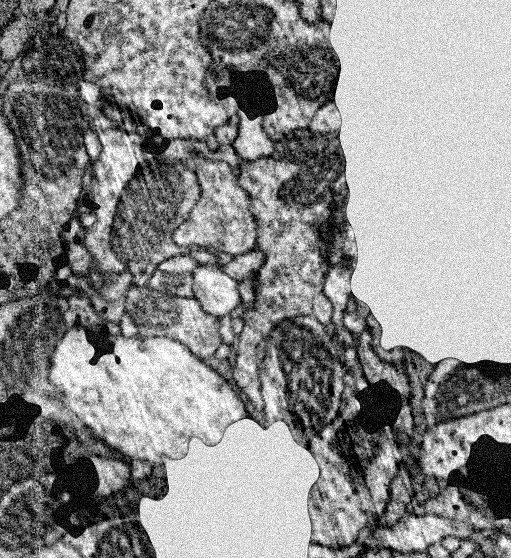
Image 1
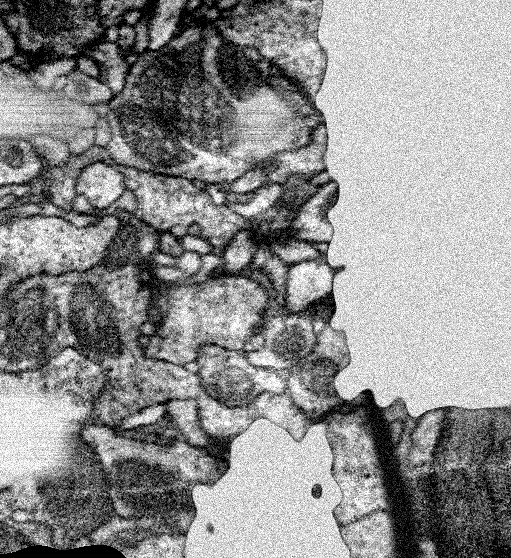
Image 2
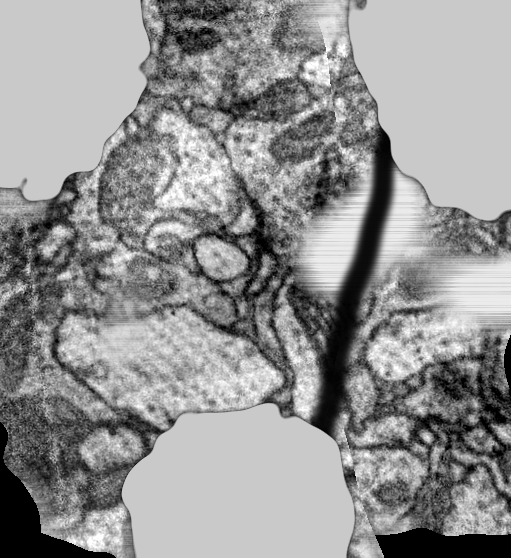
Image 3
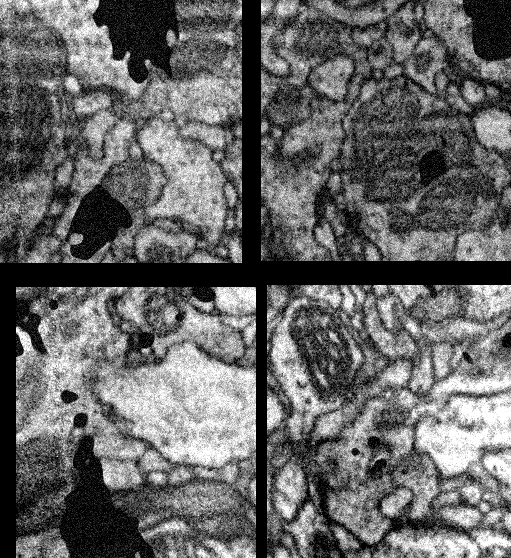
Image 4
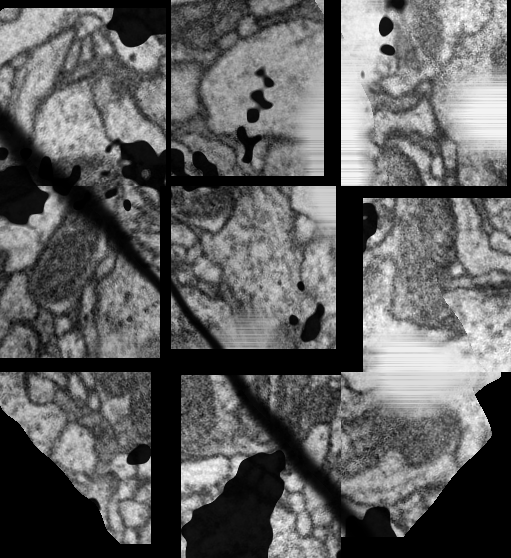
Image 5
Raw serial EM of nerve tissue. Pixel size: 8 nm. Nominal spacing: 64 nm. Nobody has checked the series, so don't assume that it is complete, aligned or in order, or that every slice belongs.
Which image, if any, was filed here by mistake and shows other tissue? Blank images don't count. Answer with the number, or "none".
none

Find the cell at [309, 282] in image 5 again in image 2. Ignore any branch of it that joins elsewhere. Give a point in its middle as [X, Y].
[225, 309]

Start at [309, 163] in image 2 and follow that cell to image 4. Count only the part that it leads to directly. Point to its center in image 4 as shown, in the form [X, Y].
[402, 346]

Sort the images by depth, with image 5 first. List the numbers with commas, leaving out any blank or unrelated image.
5, 1, 3, 4, 2

